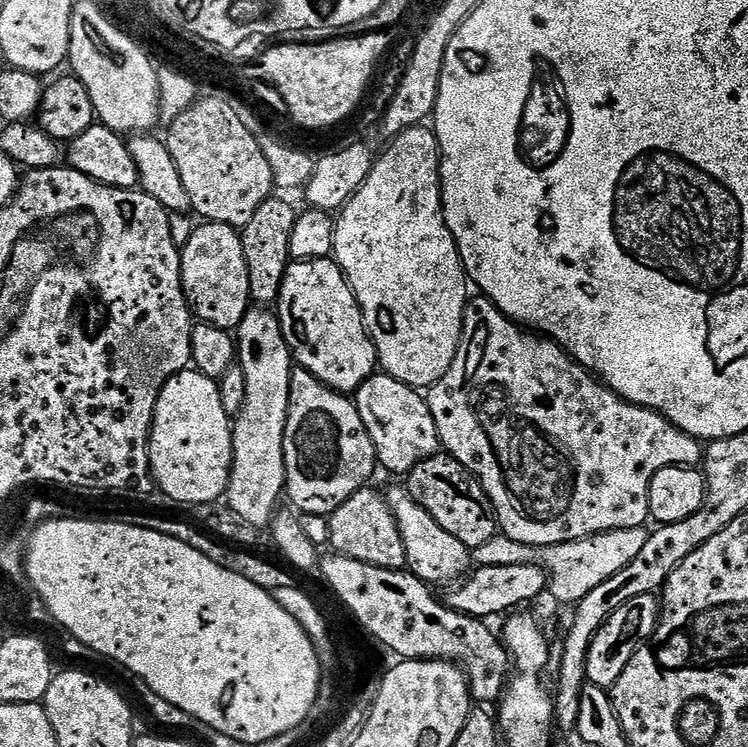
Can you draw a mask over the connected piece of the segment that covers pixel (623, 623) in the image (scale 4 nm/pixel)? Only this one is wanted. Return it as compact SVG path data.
M642 594L638 598L630 598L594 634L594 640L590 642L590 648L586 654L586 674L588 675L587 683L598 686L605 690L611 690L614 682L622 678L622 670L634 658L634 654L644 643L650 639L656 629L656 623L660 621L661 601L653 594Z

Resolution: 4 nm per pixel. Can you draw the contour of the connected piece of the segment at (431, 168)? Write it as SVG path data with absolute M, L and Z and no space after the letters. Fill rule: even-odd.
M428 126L407 128L389 144L392 145L381 156L379 153L375 157L366 182L362 182L360 189L346 201L343 208L339 209L338 215L335 217L336 229L332 243L332 256L336 265L343 270L344 277L348 279L348 284L352 287L356 301L360 303L360 309L364 315L364 324L376 344L379 367L398 382L408 384L417 390L427 390L452 371L461 355L462 341L466 336L464 311L468 309L470 303L470 295L468 296L470 281L468 273L464 271L464 263L460 257L458 246L454 242L450 230L444 224L444 201L440 198L440 143L436 140L435 131Z

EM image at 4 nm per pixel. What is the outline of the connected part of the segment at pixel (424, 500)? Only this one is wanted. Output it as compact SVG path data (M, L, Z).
M437 454L418 462L418 466L406 473L406 480L410 498L414 498L414 502L418 502L418 506L422 506L422 510L426 510L446 534L454 534L454 538L470 550L498 535L496 511L480 485L480 479L453 456Z

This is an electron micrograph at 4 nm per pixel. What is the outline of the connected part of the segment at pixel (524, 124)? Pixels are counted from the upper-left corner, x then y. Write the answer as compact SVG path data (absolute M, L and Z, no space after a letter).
M533 57L534 67L522 86L518 110L518 158L532 169L549 169L558 162L569 134L572 96L562 83L562 74L550 62Z

